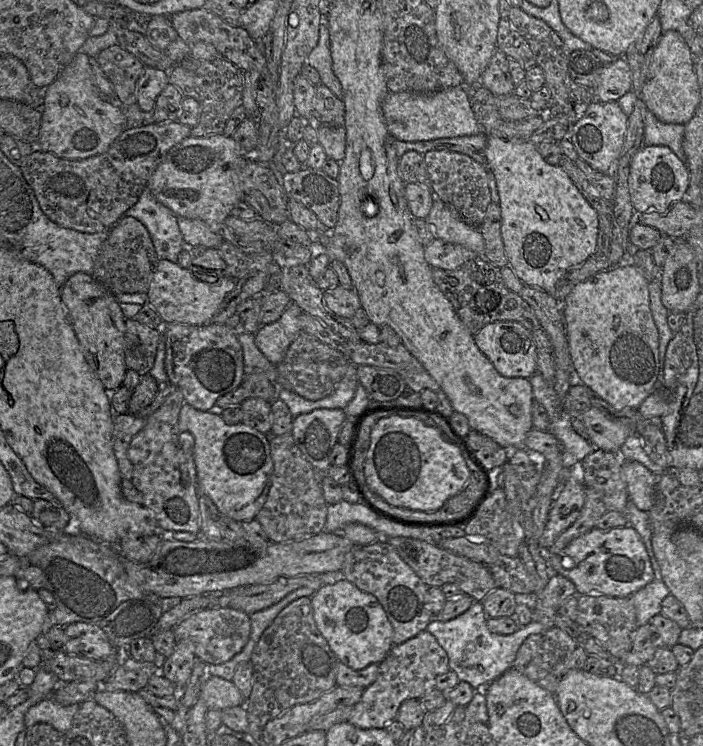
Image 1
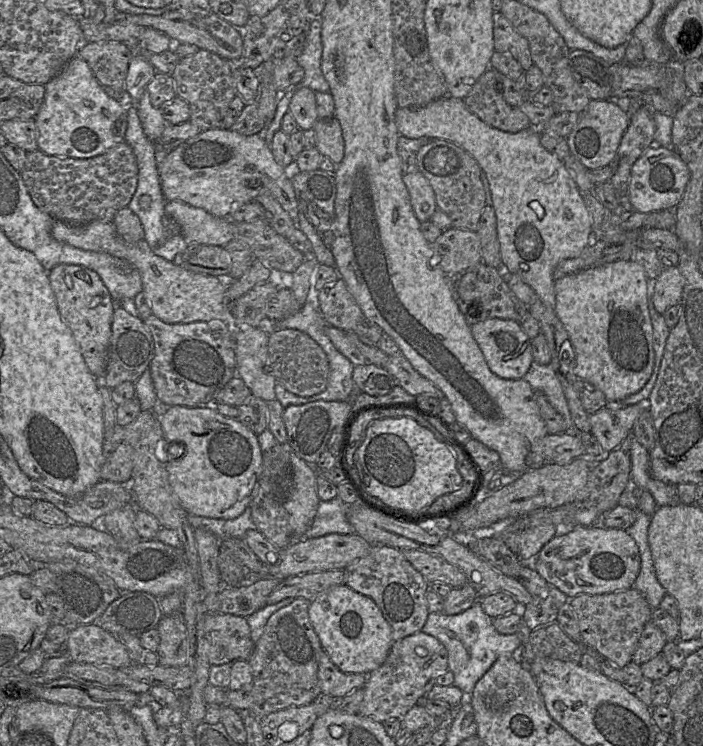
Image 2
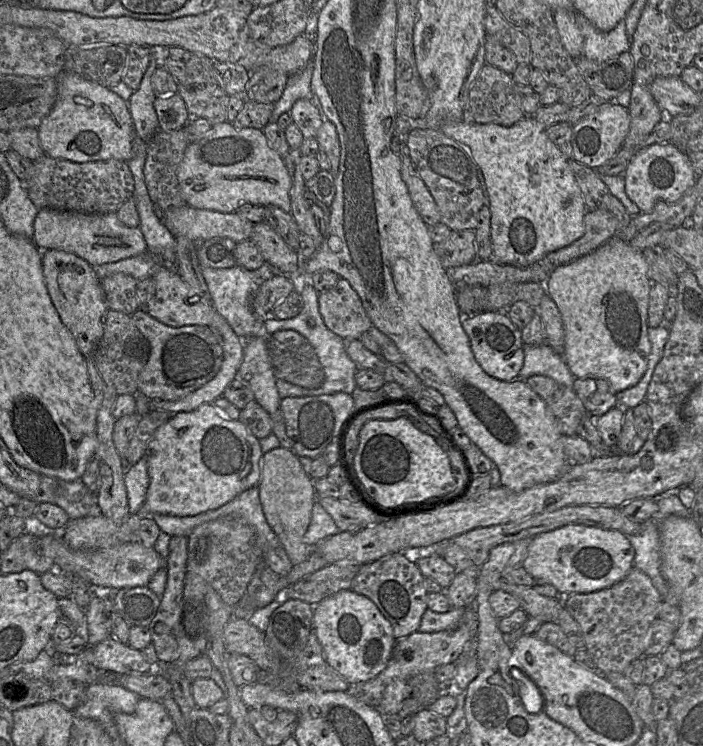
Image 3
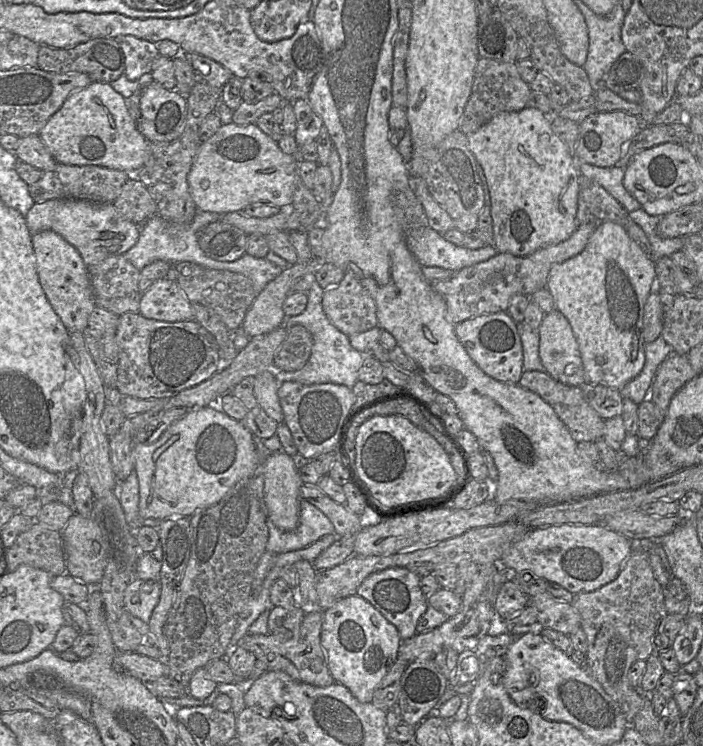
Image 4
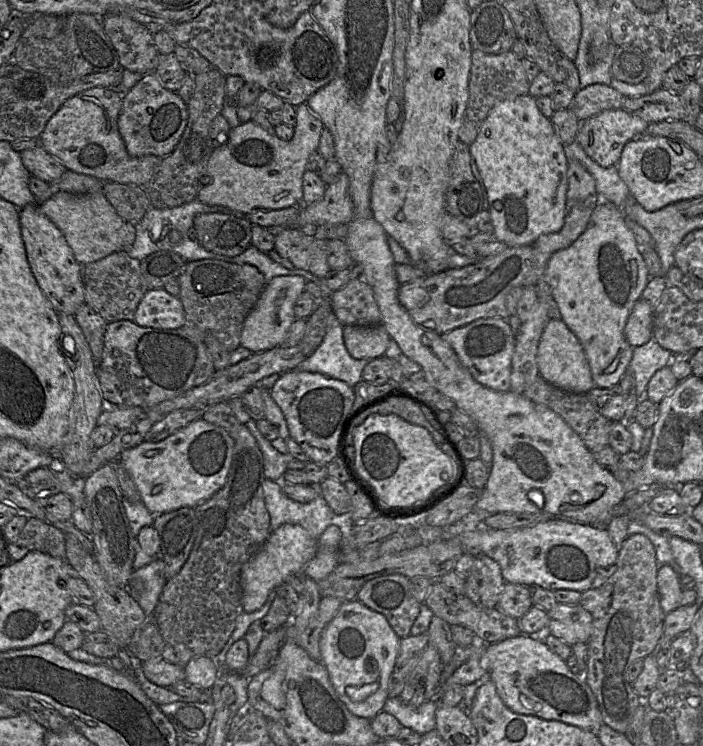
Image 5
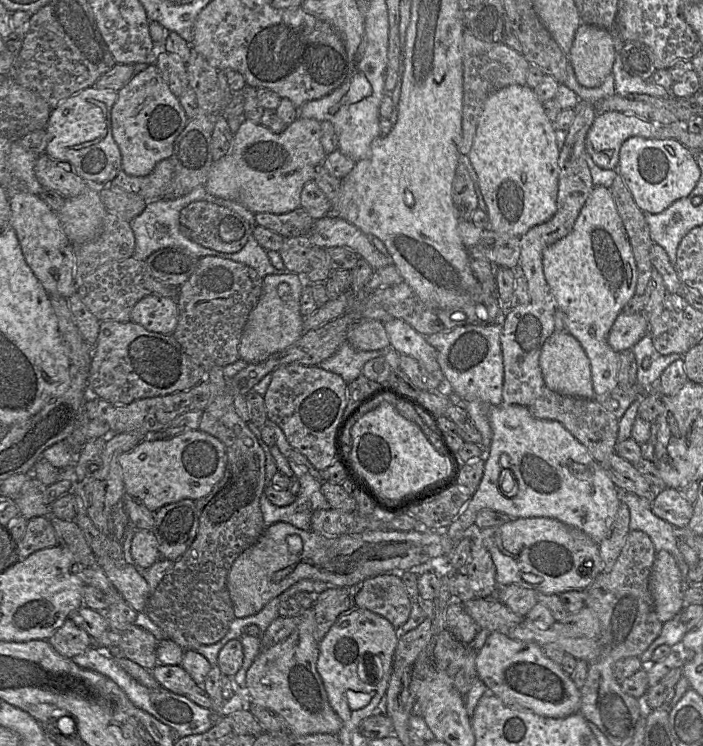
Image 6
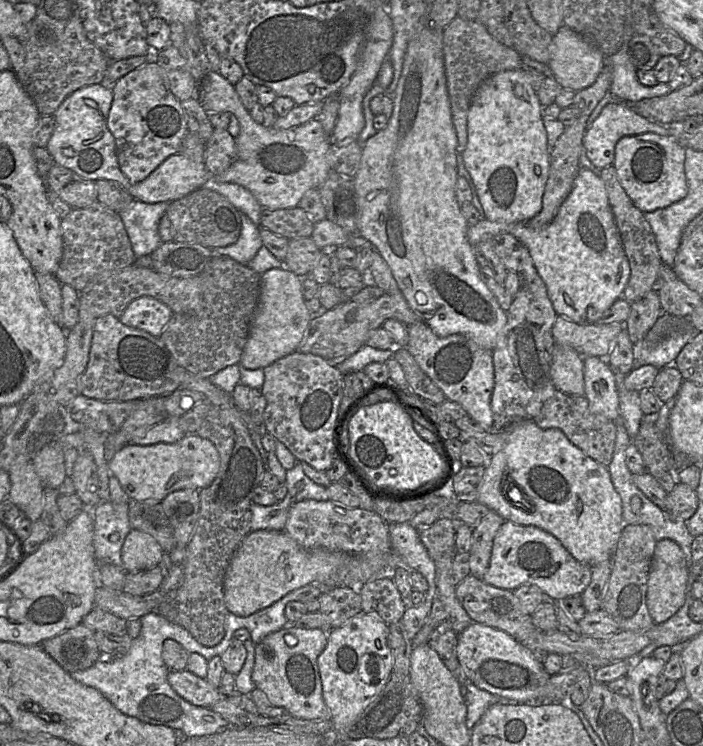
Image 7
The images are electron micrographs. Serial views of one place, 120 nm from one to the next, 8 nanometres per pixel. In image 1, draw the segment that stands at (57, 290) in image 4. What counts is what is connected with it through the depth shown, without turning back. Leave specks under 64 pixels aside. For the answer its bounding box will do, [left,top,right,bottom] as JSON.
[60,272,127,392]

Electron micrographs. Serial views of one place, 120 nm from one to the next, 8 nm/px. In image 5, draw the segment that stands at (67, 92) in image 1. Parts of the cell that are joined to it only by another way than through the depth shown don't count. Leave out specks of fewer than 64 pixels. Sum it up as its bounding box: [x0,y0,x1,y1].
[39,87,162,185]

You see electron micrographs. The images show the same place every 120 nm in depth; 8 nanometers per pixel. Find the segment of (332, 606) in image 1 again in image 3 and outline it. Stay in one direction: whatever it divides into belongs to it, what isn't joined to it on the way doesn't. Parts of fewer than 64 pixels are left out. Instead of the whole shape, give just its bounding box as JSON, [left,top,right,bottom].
[312,589,397,685]

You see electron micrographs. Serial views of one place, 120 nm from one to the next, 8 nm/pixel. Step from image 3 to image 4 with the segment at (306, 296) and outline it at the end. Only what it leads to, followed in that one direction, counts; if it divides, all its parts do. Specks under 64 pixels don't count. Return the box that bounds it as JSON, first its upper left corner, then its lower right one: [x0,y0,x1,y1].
[274,272,366,389]

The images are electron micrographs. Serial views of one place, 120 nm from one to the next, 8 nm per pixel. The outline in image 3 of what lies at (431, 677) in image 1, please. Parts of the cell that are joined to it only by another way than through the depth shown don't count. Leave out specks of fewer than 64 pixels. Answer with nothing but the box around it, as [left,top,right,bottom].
[376,607,478,716]

